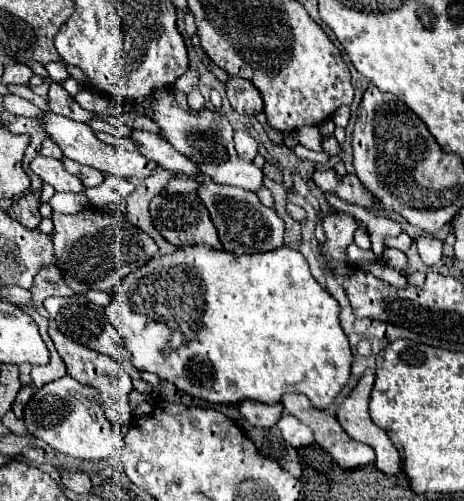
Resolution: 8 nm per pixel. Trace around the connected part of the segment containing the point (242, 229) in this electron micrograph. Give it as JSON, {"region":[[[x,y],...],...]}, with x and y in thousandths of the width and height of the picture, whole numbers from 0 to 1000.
{"region":[[[425,345],[425,353],[403,357],[429,369],[425,393],[446,413],[485,501],[498,501],[506,509],[541,509],[541,505],[571,505],[580,497],[597,497],[610,489],[610,457],[614,457],[610,441],[588,417],[563,409],[550,385],[528,381],[519,373],[472,369],[433,345]]]}

